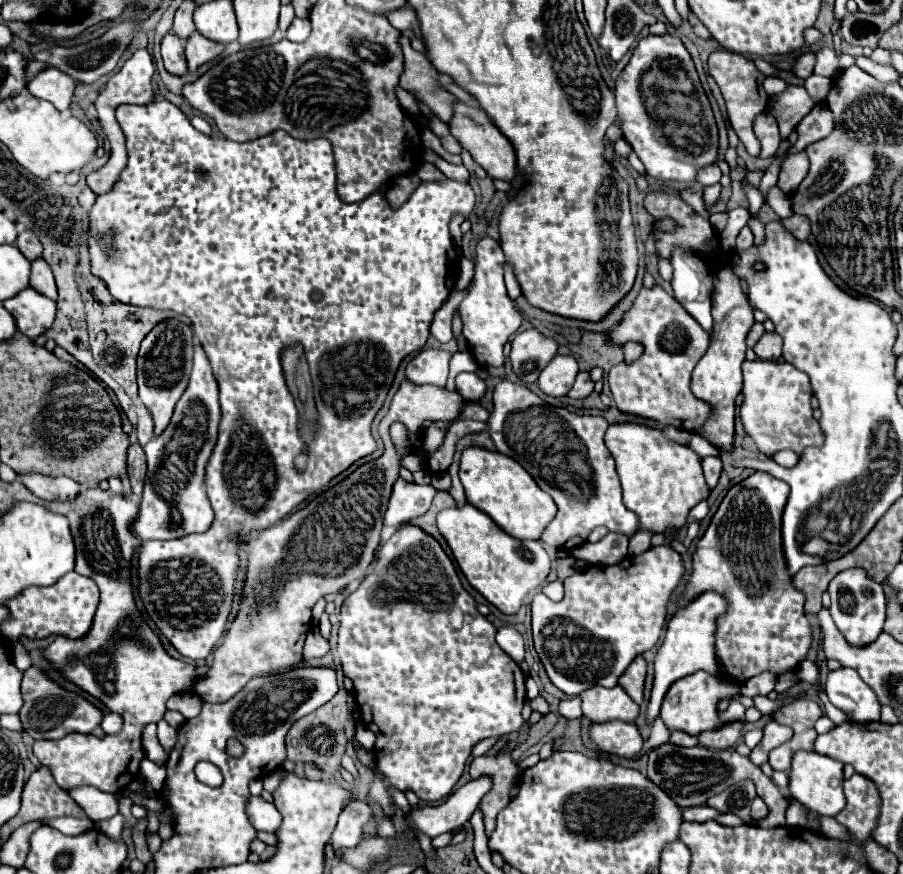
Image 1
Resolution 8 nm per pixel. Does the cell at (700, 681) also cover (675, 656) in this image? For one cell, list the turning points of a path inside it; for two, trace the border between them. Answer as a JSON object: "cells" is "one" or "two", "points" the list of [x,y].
{"cells":"two","points":[[660,717],[664,697],[668,695],[669,688],[674,683],[698,671],[705,671],[718,676]]}

